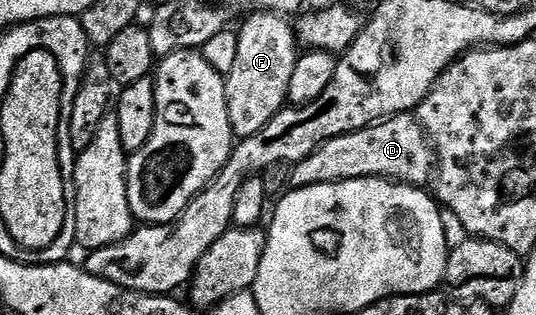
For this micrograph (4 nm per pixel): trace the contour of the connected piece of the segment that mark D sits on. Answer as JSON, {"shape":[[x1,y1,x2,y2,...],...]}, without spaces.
{"shape":[[412,115,390,116,370,128,348,132,323,142,307,158,292,165,289,188,306,188,358,180,364,176,380,176,399,184,425,186,435,168,435,149,430,137]]}

